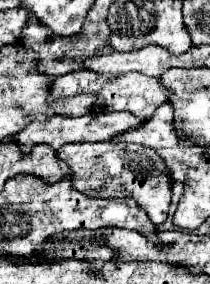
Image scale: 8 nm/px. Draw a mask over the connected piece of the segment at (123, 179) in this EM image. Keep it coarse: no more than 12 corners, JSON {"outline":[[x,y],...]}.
{"outline":[[65,144],[77,192],[131,198],[165,222],[171,180],[151,148]]}

